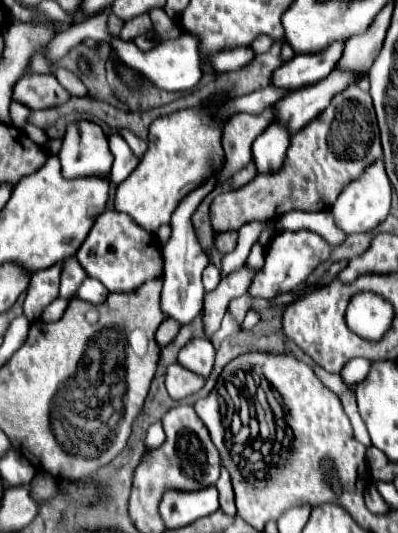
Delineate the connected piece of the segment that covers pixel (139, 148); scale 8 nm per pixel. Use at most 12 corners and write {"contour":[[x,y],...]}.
{"contour":[[123,130],[123,138],[139,158],[147,150],[147,142],[133,132]]}

